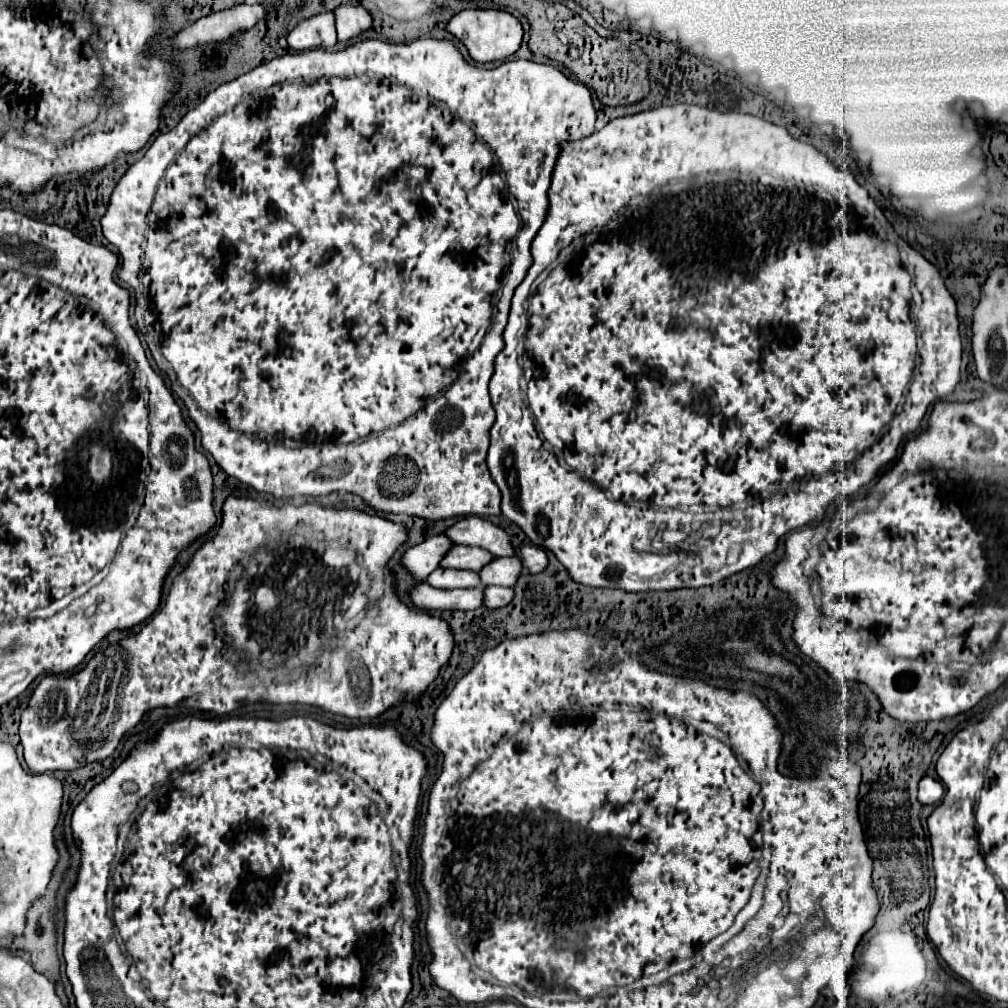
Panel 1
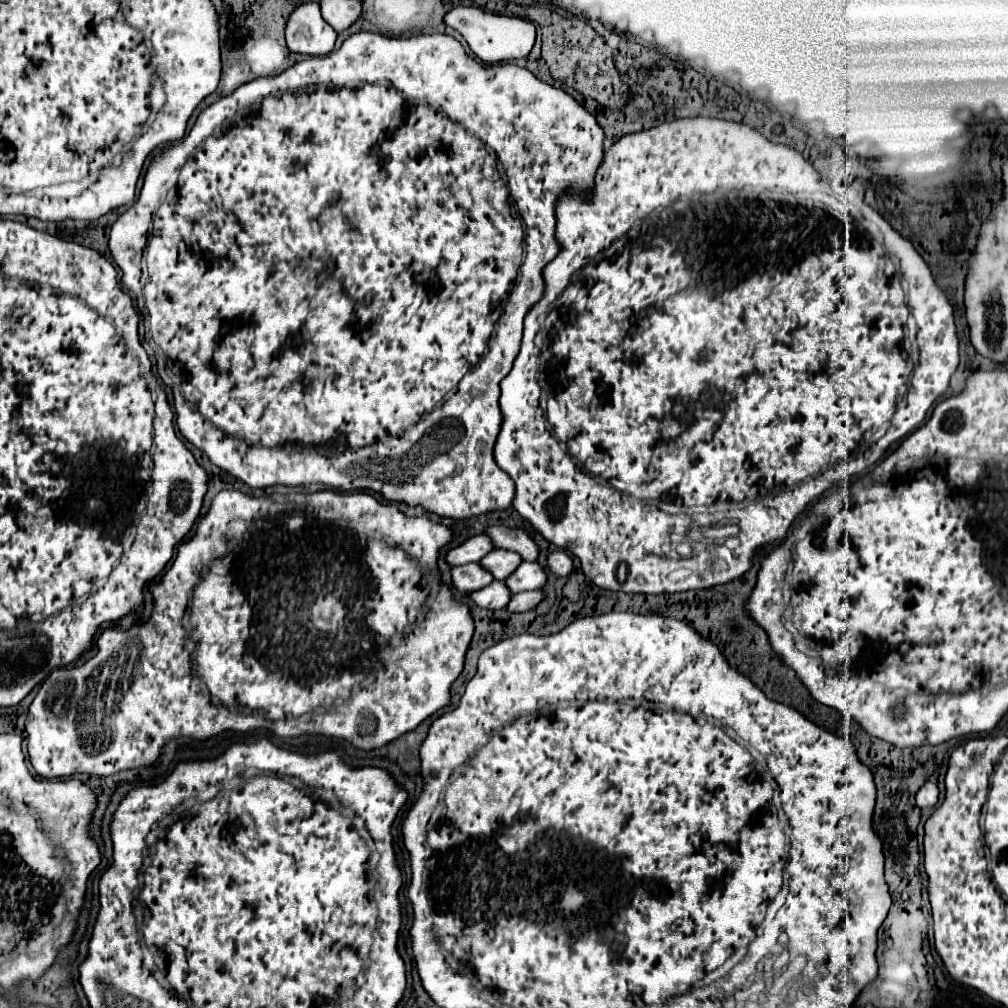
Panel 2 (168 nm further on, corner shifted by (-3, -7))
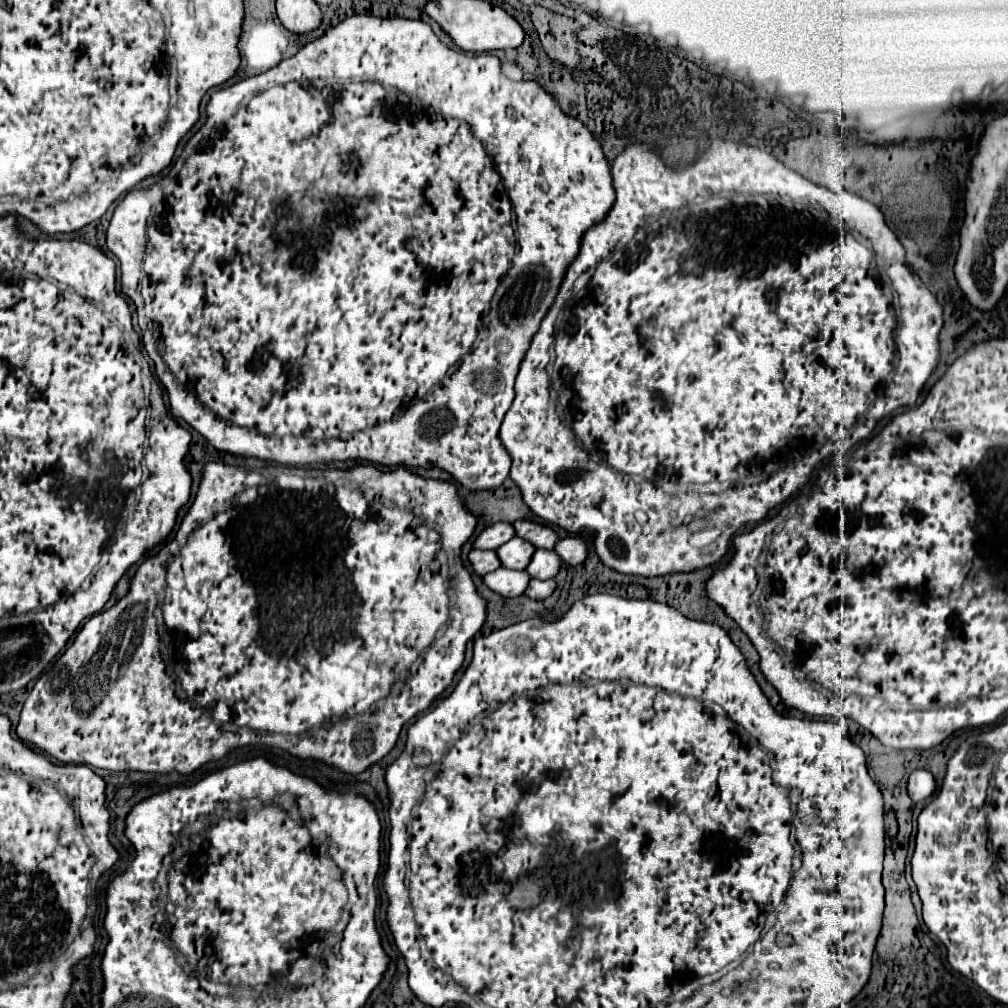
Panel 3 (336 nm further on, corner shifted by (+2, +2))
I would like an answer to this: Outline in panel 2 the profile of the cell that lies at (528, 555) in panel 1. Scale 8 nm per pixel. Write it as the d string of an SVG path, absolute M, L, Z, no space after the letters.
M555 550L547 558L547 566L557 576L569 576L571 570L573 570L573 560L571 560L571 556L565 550Z

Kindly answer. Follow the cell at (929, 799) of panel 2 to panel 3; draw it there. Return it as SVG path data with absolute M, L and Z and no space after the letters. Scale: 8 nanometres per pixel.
M918 769L908 779L908 793L910 793L910 799L914 803L928 799L934 793L934 789L936 789L936 781L934 781L930 771Z

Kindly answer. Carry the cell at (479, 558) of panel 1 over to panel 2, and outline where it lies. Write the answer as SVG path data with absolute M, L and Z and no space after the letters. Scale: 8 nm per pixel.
M493 550L481 560L481 566L485 566L485 570L489 570L497 580L505 580L509 578L509 574L513 574L513 570L517 570L521 562L523 558L517 552Z

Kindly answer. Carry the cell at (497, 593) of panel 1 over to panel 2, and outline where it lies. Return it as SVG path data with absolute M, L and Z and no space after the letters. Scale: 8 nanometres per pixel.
M543 590L519 592L519 594L513 594L507 610L509 612L527 612L527 610L533 610L543 598L545 598L545 592Z

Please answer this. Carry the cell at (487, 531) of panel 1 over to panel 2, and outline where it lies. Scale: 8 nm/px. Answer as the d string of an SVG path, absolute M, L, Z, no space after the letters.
M491 526L487 528L487 534L493 538L495 548L505 548L505 550L515 550L523 556L523 560L537 560L539 558L539 546L533 542L527 532L519 528L507 528L507 526Z

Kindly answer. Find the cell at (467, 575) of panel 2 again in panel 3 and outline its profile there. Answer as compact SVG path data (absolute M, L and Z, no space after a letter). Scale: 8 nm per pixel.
M470 551L468 553L468 561L470 561L472 569L480 577L500 567L500 559L498 559L498 555L494 551Z

